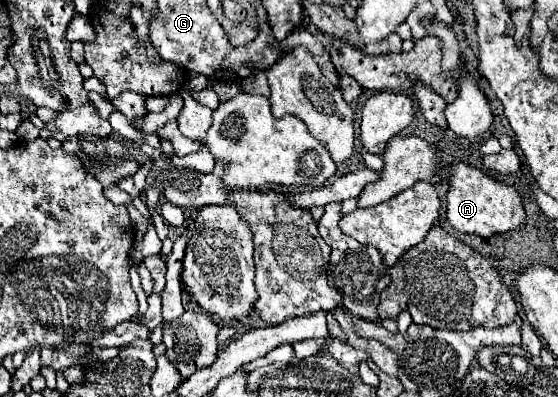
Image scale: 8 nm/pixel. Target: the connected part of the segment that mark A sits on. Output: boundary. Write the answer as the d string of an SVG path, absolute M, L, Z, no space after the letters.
M453 162L447 180L447 222L455 230L487 238L493 234L515 230L523 222L525 210L521 204L521 196L511 186L505 186L487 172L481 172L463 162Z

